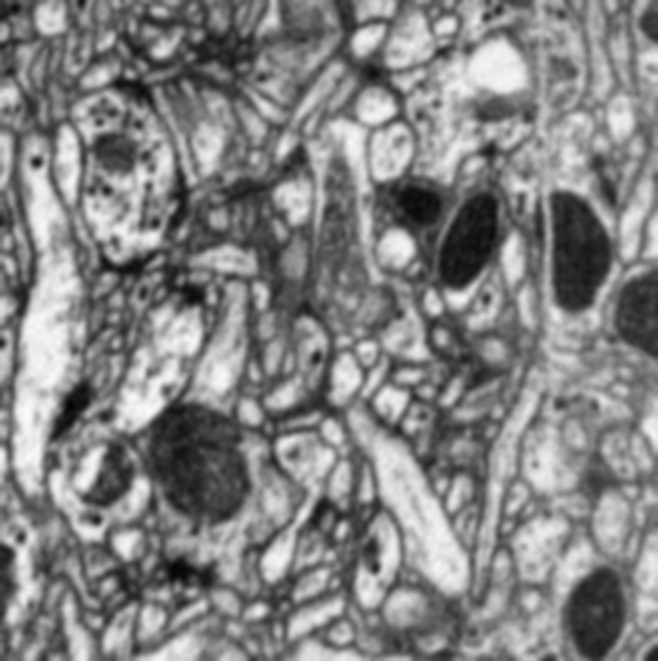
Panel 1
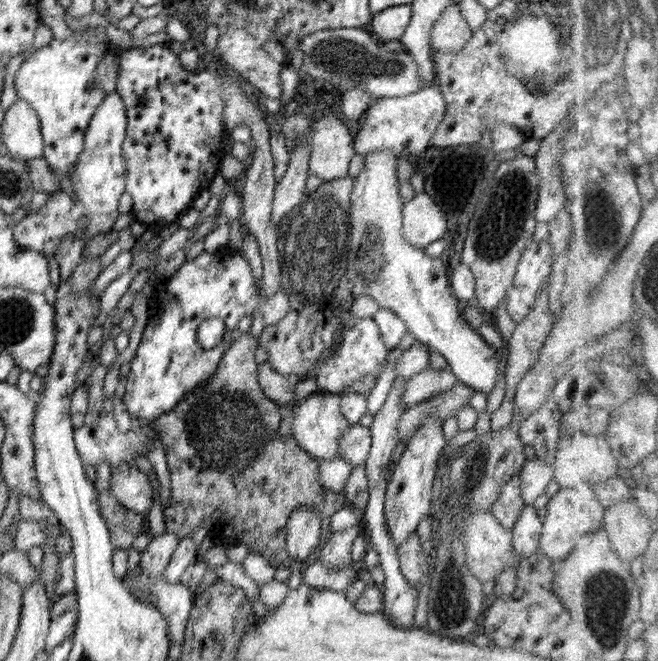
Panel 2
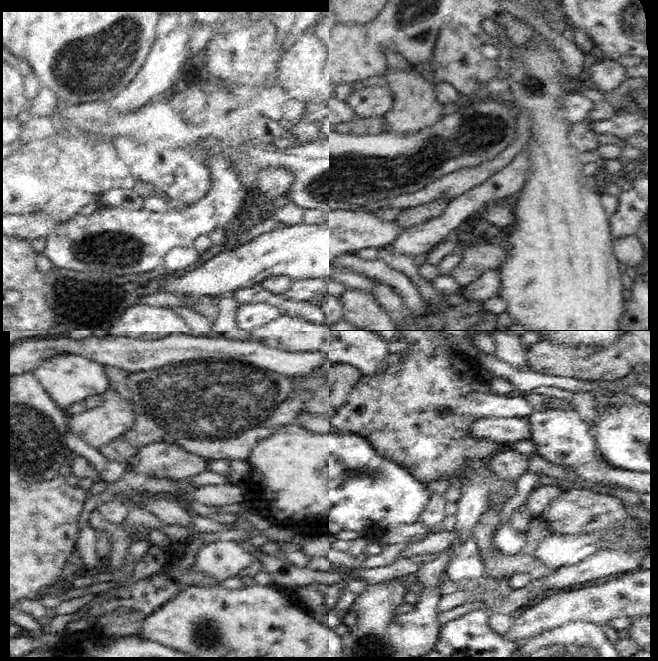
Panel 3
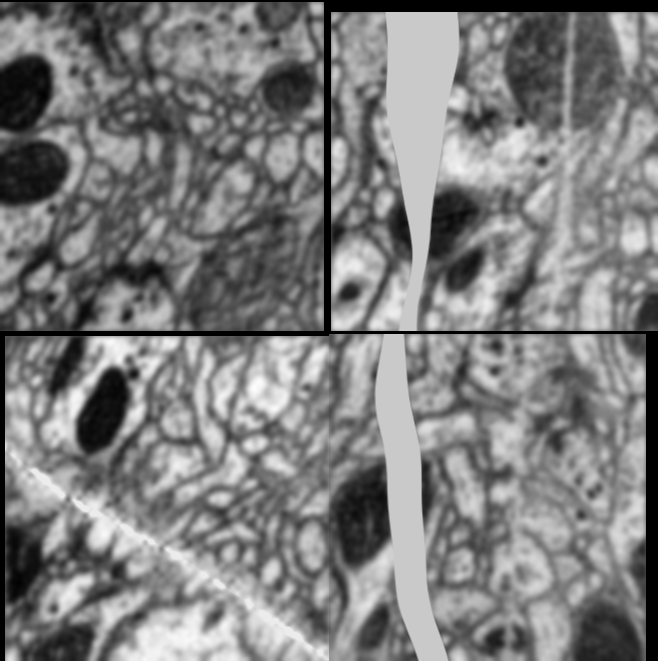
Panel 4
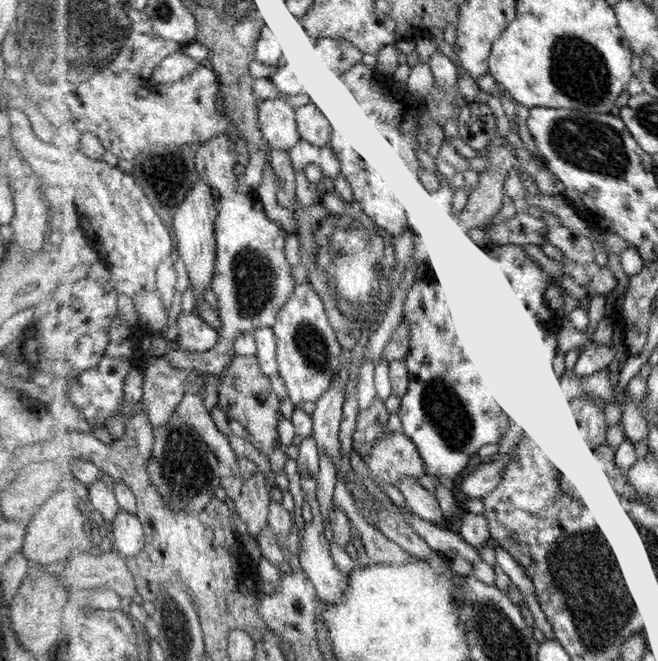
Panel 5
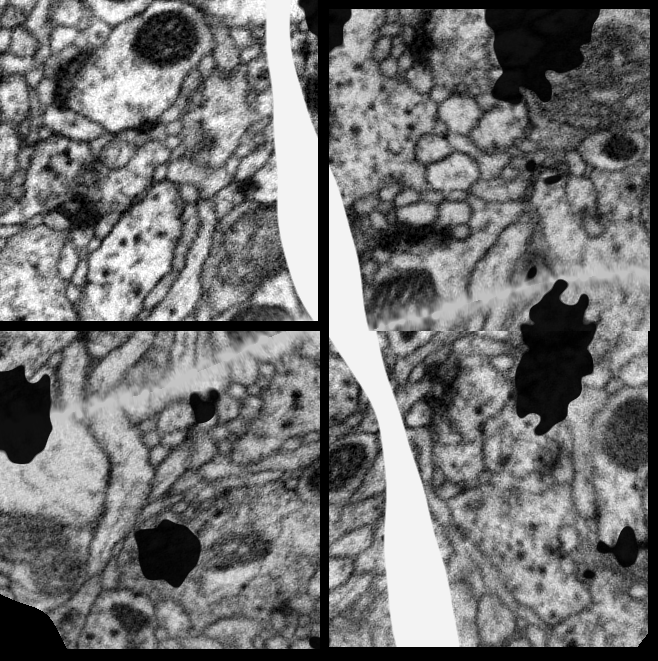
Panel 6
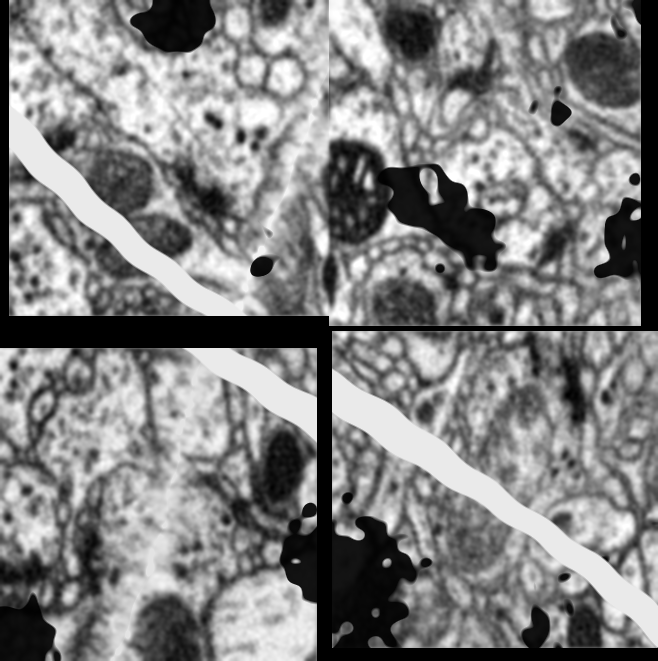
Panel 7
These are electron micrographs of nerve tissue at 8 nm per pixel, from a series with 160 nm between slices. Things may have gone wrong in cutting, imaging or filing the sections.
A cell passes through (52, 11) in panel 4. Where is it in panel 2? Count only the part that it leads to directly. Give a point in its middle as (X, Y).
(58, 83)

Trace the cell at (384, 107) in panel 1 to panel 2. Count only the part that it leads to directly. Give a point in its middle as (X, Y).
(343, 58)

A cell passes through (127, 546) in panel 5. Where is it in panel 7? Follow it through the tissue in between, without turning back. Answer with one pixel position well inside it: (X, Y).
(597, 349)

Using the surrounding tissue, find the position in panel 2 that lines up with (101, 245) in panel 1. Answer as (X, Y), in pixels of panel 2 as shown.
(133, 209)

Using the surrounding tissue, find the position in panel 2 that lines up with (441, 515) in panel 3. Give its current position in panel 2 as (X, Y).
(112, 434)

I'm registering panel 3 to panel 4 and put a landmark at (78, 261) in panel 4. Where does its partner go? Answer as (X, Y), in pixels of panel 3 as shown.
(270, 553)

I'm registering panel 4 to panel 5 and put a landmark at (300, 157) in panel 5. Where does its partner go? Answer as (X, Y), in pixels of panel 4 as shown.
(296, 179)

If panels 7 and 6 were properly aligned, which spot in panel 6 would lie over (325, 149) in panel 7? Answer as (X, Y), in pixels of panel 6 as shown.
(401, 249)

